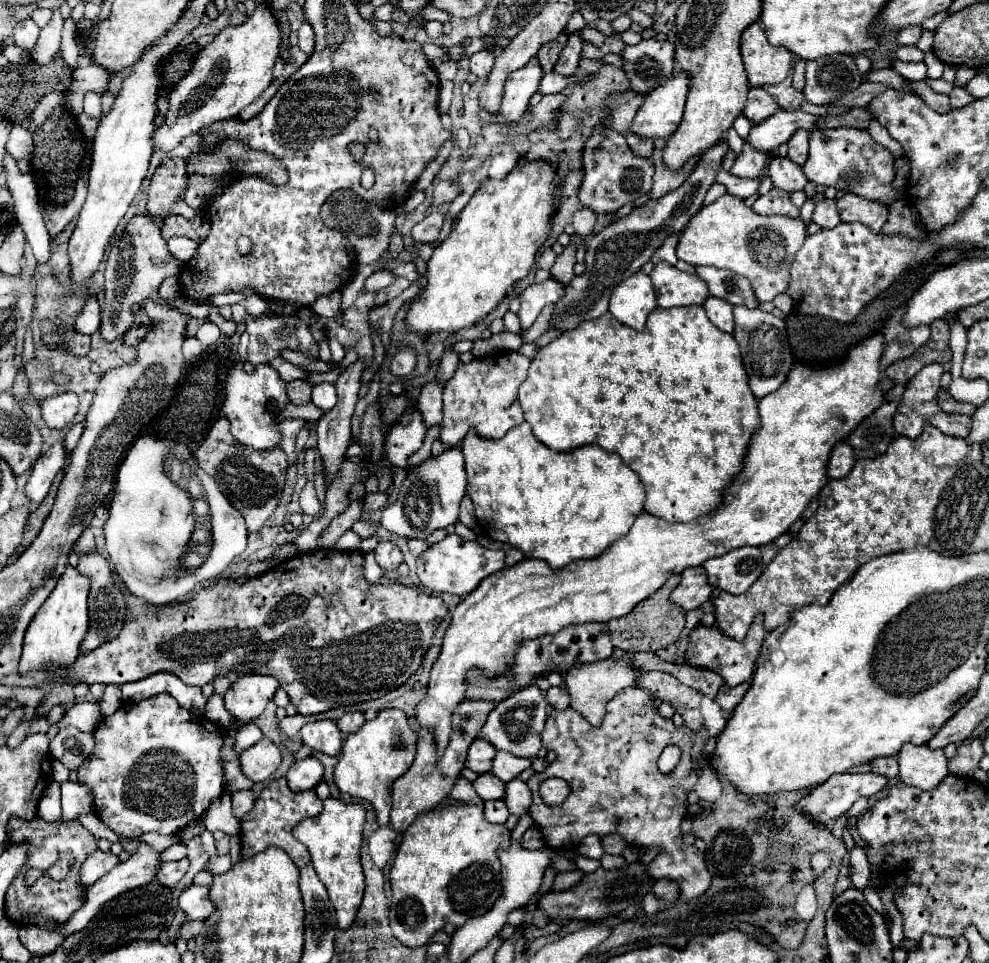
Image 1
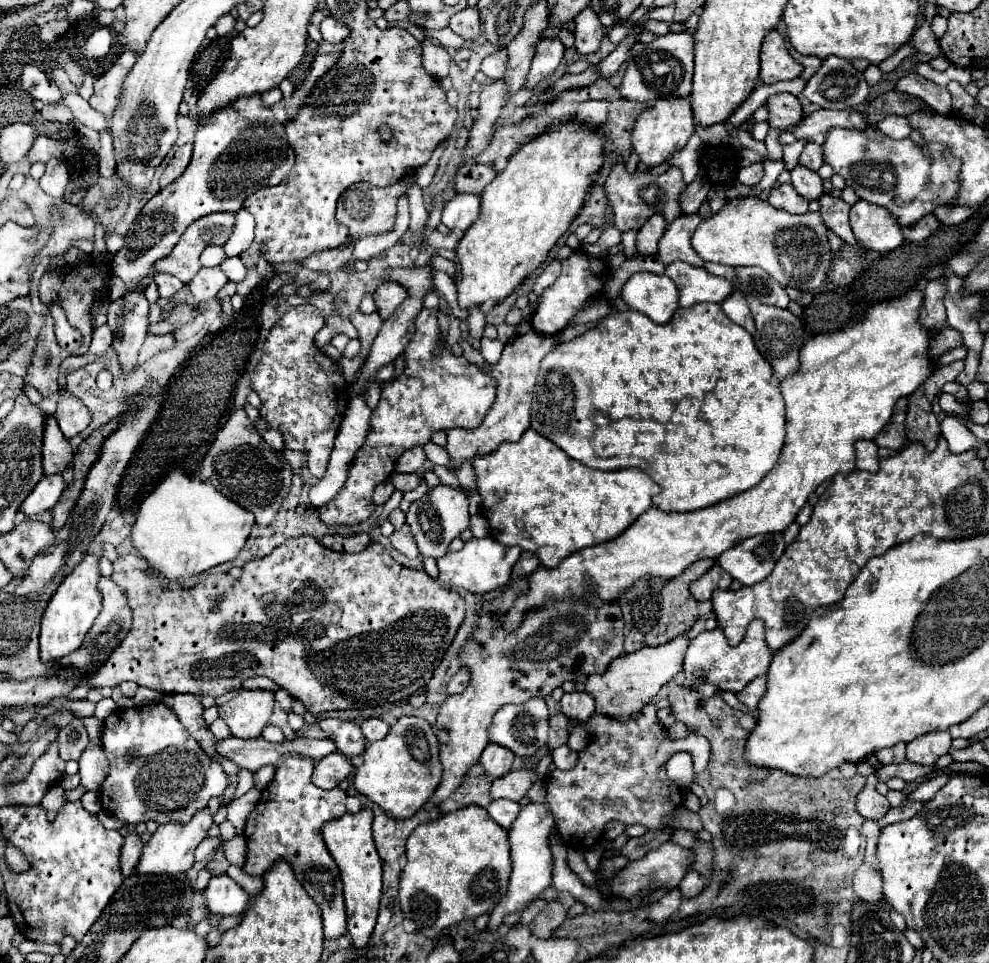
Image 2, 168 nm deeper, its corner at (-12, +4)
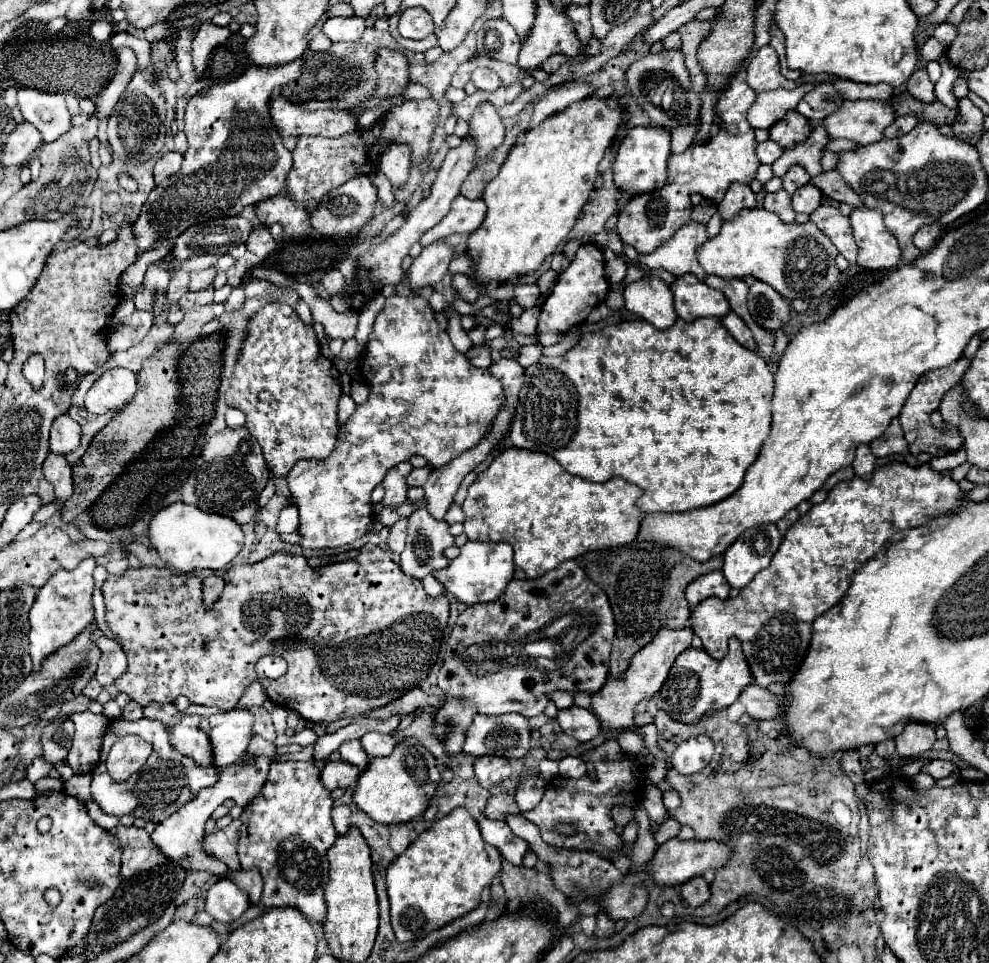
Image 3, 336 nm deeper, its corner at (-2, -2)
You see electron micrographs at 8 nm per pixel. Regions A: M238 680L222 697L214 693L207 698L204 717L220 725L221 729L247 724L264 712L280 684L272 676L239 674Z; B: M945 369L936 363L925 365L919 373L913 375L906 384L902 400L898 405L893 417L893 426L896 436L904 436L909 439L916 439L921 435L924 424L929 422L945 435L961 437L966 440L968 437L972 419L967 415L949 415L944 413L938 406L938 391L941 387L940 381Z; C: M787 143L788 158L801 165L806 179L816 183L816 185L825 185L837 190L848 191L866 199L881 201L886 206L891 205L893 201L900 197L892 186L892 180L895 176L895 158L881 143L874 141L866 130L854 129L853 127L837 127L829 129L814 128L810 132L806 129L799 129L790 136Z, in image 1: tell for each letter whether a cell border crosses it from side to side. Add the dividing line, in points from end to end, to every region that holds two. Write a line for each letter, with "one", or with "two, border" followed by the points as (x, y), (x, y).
A: two, border (223, 697), (224, 707), (238, 723)
B: one
C: two, border (811, 132), (808, 136), (808, 150), (803, 166)

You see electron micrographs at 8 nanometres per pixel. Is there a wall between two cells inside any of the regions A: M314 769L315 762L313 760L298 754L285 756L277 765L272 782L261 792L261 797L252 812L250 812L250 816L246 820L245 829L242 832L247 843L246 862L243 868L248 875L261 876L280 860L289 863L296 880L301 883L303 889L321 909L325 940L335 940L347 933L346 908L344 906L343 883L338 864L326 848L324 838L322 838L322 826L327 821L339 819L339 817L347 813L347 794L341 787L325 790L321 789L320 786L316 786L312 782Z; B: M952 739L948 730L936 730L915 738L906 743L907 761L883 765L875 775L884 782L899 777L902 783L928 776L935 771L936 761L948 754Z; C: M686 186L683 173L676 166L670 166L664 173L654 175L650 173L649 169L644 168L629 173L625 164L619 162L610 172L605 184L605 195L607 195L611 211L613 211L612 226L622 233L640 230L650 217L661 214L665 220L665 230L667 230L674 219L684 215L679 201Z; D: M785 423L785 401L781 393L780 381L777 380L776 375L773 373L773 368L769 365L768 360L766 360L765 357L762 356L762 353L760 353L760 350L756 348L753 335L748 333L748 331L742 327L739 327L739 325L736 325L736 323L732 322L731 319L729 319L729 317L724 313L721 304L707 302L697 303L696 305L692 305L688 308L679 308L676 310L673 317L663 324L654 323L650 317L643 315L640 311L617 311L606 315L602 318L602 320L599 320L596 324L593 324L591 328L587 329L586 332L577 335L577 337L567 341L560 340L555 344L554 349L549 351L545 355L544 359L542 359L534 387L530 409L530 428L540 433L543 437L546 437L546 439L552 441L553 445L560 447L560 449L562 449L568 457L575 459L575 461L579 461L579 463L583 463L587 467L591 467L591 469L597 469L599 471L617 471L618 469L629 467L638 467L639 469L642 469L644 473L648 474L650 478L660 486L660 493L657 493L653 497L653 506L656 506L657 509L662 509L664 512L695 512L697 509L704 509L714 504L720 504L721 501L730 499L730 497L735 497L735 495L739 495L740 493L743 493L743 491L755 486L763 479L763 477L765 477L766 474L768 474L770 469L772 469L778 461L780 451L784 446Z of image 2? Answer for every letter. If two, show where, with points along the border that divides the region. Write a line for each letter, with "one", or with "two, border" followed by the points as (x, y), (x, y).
A: one
B: two, border (907, 761), (921, 763), (934, 766)
C: one
D: one

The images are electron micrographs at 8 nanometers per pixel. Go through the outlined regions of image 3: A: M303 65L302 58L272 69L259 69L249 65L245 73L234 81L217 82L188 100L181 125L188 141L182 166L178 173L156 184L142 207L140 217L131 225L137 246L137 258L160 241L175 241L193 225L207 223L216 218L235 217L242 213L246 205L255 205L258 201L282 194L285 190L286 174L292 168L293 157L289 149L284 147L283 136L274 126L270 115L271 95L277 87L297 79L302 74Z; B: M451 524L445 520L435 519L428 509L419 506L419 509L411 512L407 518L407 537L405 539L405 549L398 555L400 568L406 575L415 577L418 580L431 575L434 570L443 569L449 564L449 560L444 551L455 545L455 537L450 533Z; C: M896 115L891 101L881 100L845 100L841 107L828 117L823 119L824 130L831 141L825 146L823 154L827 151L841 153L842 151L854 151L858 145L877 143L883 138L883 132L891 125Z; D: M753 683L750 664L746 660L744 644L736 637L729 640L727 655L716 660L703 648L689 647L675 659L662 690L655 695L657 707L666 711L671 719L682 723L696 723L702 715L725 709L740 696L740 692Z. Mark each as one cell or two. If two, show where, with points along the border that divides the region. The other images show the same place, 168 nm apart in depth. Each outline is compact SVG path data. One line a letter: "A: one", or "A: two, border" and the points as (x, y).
A: one
B: one
C: two, border (831, 140), (833, 138), (848, 138), (858, 144)
D: one

